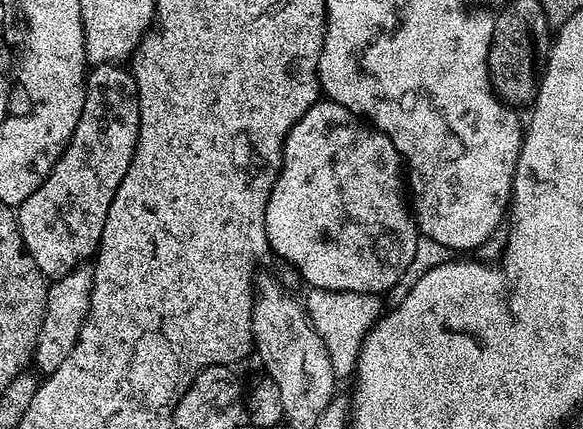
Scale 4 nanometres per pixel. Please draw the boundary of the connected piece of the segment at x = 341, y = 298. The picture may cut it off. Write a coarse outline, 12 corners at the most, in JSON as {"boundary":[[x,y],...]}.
{"boundary":[[311,288],[307,315],[350,377],[382,315],[376,293]]}

